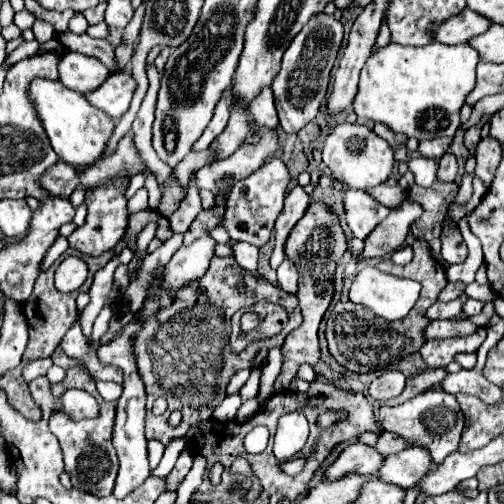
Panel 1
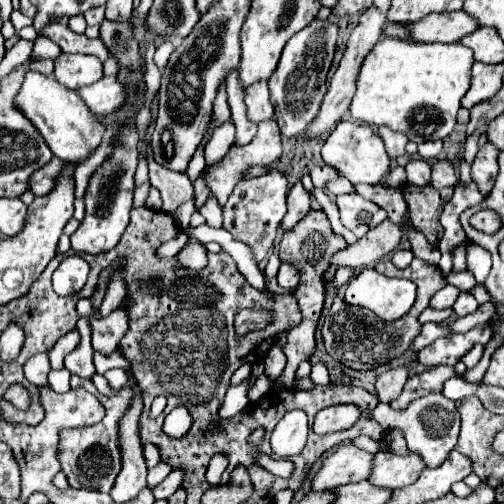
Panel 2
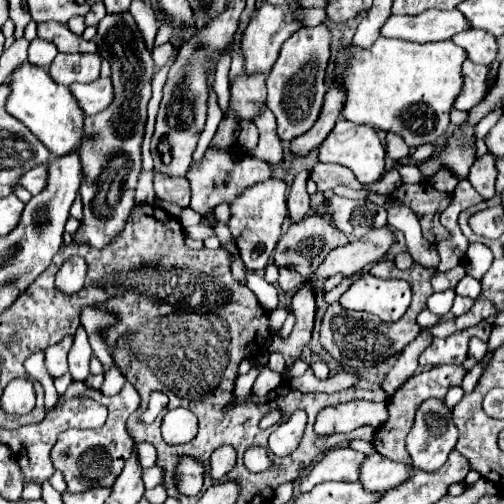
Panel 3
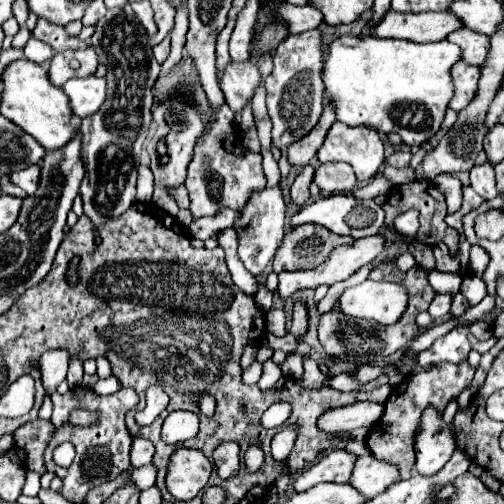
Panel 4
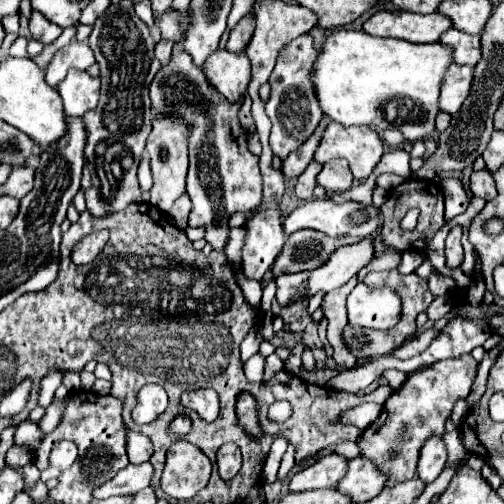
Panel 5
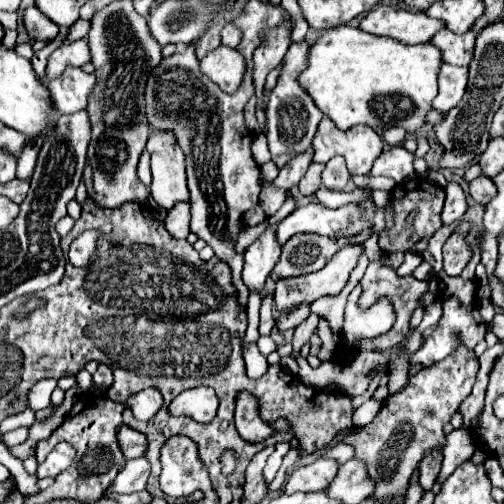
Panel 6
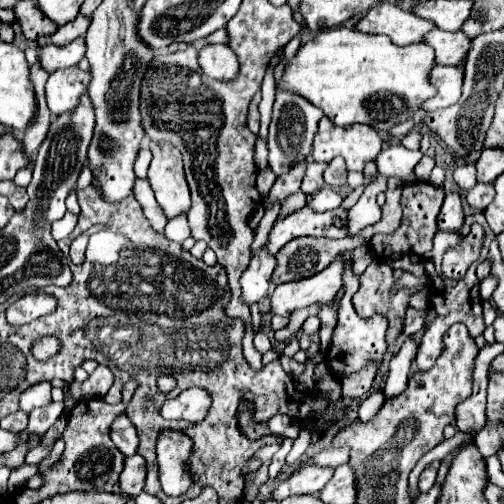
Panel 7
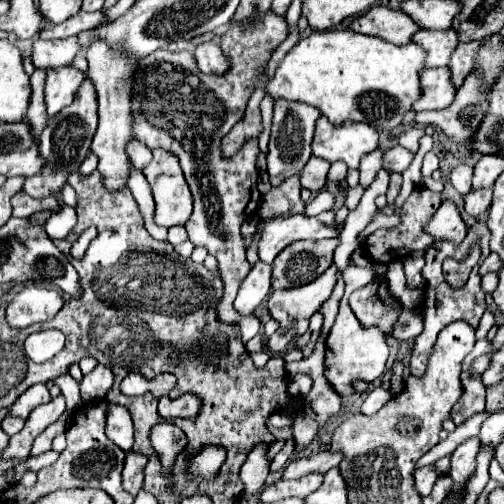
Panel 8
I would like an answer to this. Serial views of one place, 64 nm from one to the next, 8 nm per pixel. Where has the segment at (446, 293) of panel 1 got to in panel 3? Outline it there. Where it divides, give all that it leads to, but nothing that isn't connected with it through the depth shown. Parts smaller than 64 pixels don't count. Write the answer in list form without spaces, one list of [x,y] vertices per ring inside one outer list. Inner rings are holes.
[[[446,290],[446,292],[436,292],[428,298],[428,310],[438,314],[438,316],[444,316],[450,312],[452,308],[452,300],[454,300],[454,290]]]

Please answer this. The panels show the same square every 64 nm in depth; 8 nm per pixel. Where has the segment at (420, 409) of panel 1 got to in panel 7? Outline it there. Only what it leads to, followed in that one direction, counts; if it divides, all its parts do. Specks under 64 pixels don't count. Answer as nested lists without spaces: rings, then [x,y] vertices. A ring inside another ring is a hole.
[[[374,390],[358,408],[358,418],[360,420],[370,420],[384,404],[384,392],[382,390]],[[434,462],[434,464],[430,464],[428,468],[424,468],[424,472],[420,474],[420,480],[418,480],[418,488],[420,488],[420,492],[428,492],[428,490],[434,486],[438,466],[440,466],[440,464]]]

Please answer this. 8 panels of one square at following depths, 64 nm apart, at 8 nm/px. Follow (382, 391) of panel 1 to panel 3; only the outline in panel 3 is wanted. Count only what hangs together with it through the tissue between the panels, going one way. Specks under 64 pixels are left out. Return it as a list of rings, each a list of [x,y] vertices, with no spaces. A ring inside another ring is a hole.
[[[424,330],[424,332],[420,332],[420,336],[418,336],[416,340],[412,340],[412,342],[404,348],[404,352],[398,356],[396,364],[392,366],[390,374],[388,374],[388,376],[384,378],[384,382],[382,382],[382,388],[386,388],[386,394],[388,394],[388,396],[392,396],[394,390],[396,390],[398,386],[402,386],[404,380],[408,380],[408,378],[416,372],[416,368],[418,368],[418,356],[424,352],[424,348],[430,344],[430,340],[432,340],[430,332]]]

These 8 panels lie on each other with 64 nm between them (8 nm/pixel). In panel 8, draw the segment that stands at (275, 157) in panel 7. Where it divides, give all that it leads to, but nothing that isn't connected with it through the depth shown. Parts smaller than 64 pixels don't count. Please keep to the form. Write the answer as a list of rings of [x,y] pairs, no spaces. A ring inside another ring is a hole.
[[[278,100],[274,104],[274,120],[272,120],[272,134],[270,134],[270,152],[268,152],[268,176],[270,184],[282,184],[286,178],[298,174],[310,158],[310,144],[314,134],[314,124],[320,118],[320,110],[300,104],[300,102],[286,102]]]

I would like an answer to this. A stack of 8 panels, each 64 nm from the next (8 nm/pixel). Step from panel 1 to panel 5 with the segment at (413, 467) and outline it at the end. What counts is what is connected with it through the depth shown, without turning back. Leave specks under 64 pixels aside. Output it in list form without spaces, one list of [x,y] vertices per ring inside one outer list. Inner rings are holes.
[[[362,456],[348,460],[348,472],[336,484],[338,492],[344,492],[352,498],[352,502],[366,502],[372,500],[376,494],[382,492],[388,476],[382,474],[374,464]]]

